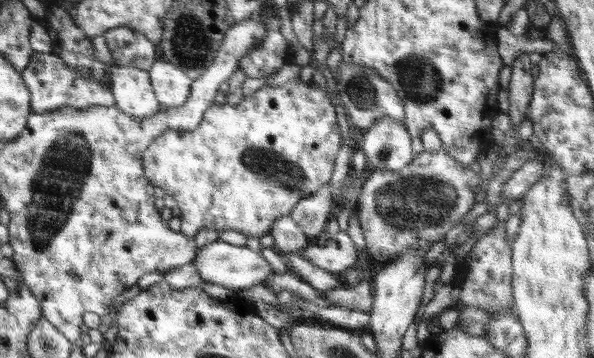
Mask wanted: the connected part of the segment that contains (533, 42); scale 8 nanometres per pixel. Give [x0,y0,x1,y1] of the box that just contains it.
[496,27,554,66]

